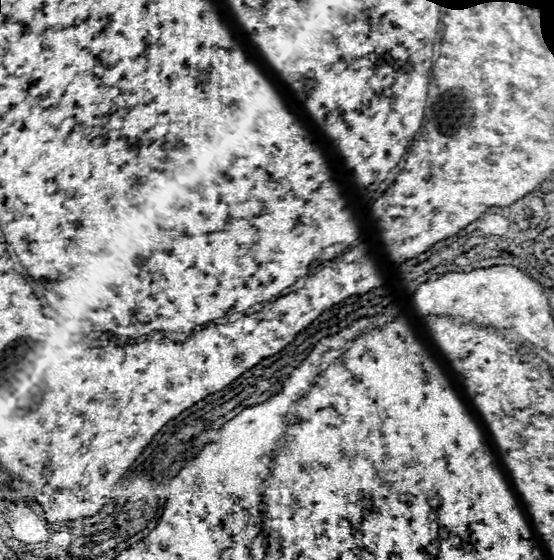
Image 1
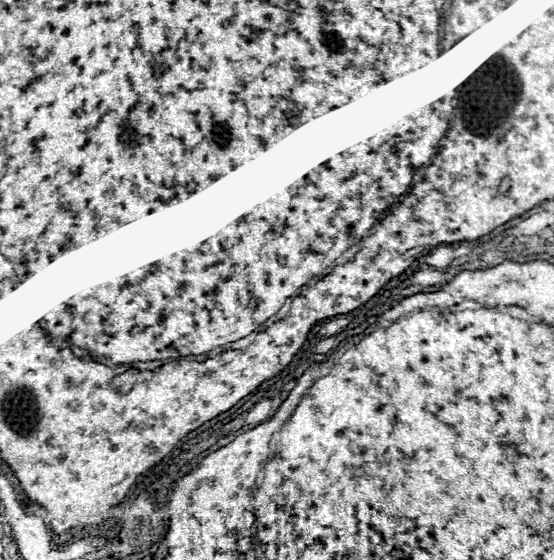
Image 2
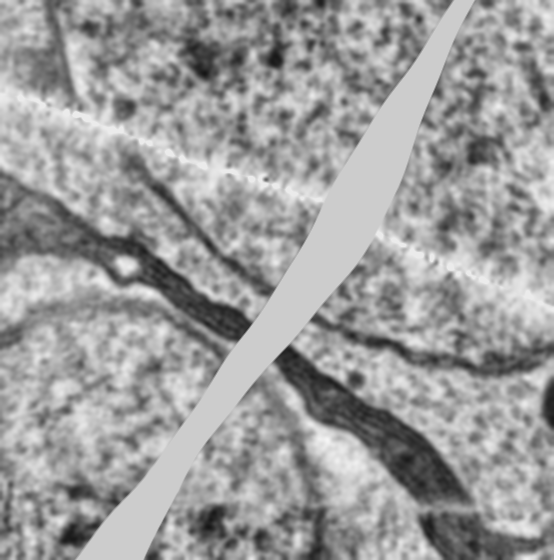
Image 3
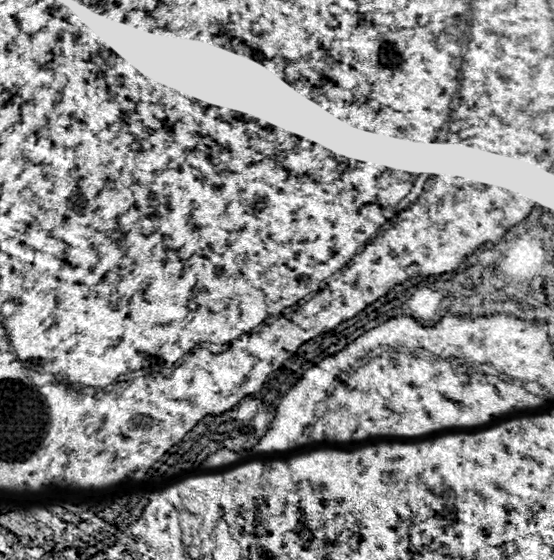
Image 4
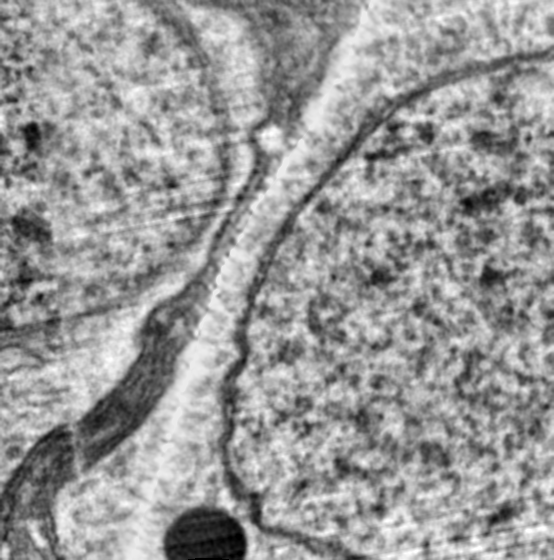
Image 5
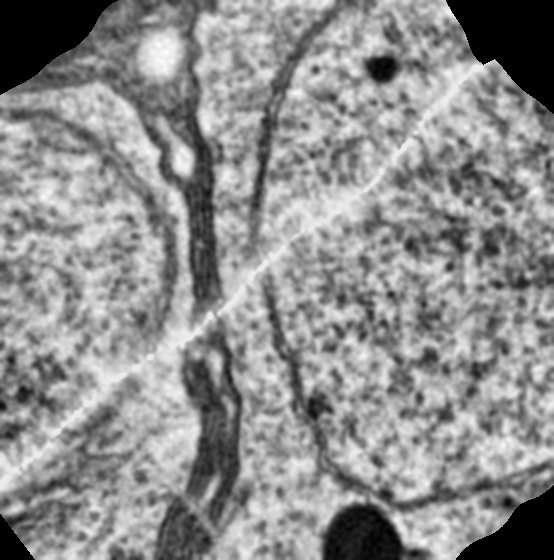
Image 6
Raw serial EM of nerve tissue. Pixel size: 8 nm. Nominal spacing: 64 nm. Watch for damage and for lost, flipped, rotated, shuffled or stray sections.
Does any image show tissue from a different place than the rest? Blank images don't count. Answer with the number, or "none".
none

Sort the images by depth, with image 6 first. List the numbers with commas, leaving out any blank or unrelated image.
6, 4, 5, 3, 1, 2

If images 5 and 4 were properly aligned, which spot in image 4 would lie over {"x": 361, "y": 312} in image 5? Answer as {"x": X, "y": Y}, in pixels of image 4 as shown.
{"x": 226, "y": 225}

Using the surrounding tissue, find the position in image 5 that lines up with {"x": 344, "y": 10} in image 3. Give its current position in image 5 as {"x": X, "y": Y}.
{"x": 545, "y": 339}

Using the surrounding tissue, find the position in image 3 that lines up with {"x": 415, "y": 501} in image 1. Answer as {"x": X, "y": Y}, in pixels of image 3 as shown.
{"x": 174, "y": 518}

